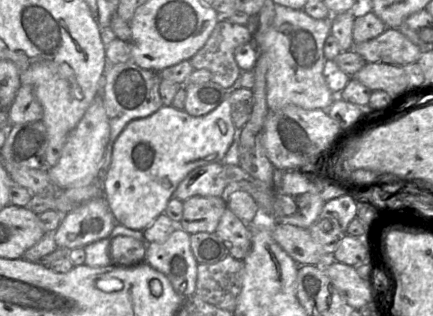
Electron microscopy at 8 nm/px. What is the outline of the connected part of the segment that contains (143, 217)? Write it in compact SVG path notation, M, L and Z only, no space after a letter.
M229 95L216 109L204 116L194 117L185 110L163 105L150 116L130 121L113 145L111 164L103 183L103 197L116 223L129 229L143 231L159 215L165 213L176 188L192 170L223 161L236 133L237 128L231 117Z

